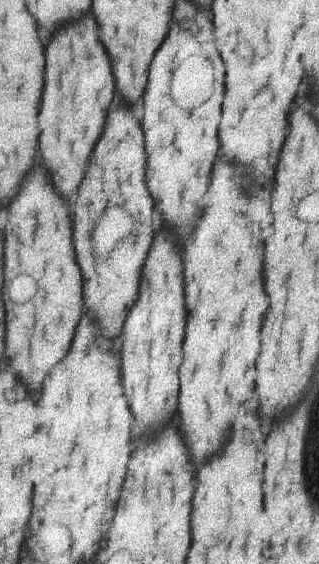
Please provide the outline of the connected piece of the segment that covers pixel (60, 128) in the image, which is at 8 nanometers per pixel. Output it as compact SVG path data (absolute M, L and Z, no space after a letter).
M85 16L77 24L65 24L47 44L45 104L41 106L41 148L43 164L49 168L61 194L79 188L85 178L89 156L101 138L107 110L115 100L115 76L111 58L99 38L99 22Z

